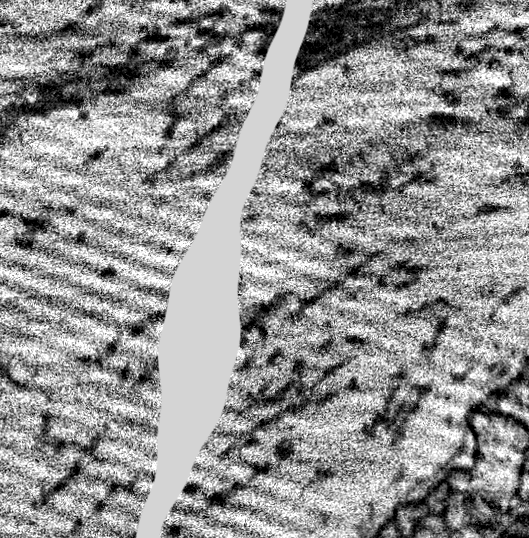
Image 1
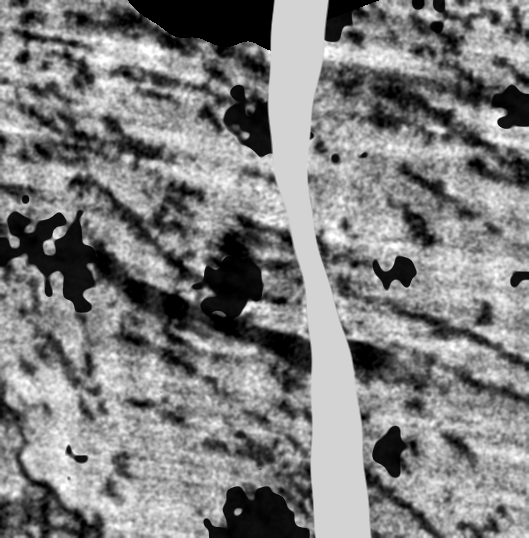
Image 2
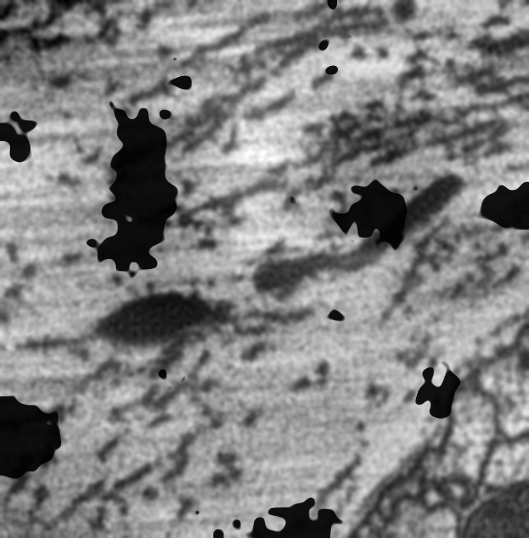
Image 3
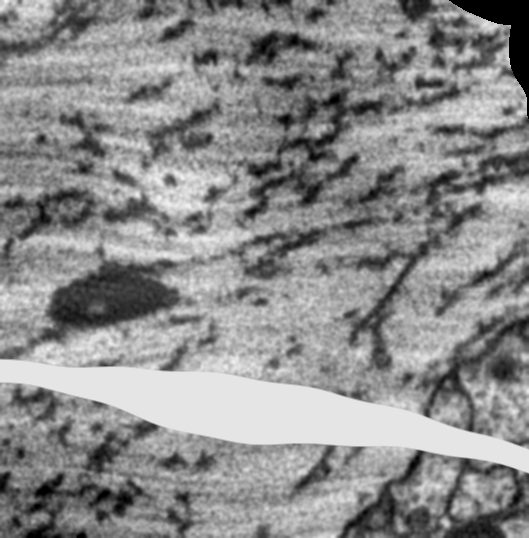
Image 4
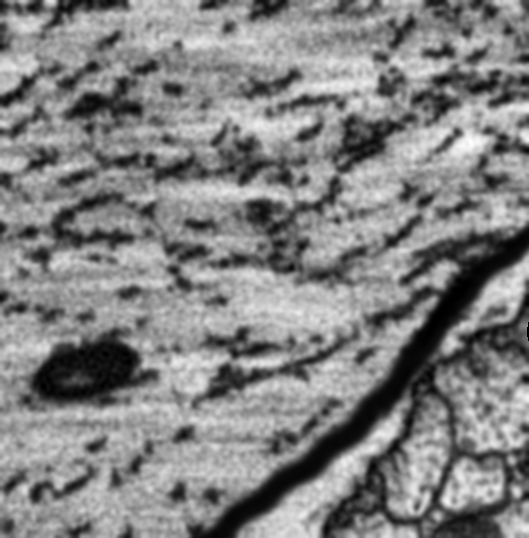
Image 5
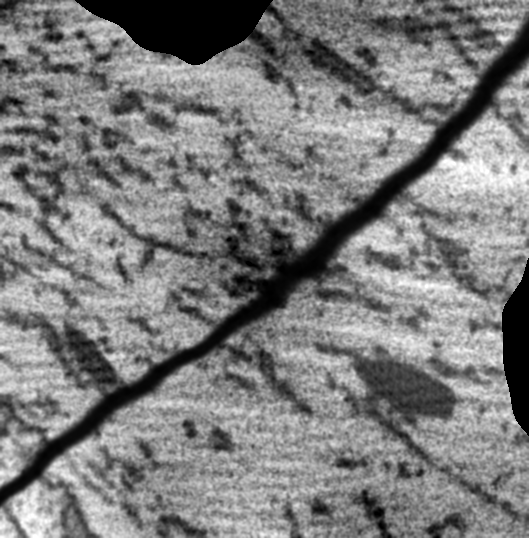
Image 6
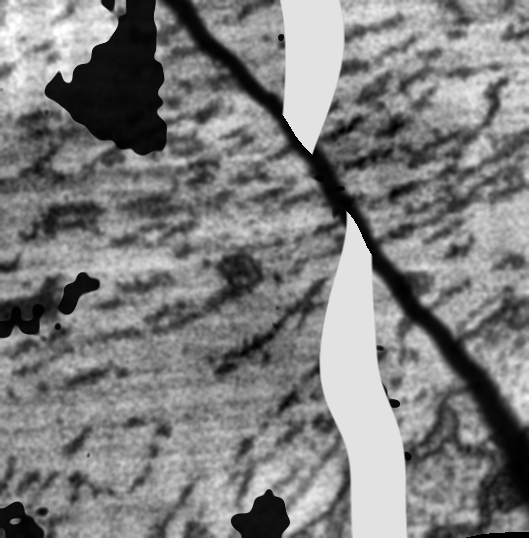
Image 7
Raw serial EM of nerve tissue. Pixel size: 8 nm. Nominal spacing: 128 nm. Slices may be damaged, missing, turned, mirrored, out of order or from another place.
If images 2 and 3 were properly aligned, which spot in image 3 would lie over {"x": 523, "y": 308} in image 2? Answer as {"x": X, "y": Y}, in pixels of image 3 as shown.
{"x": 55, "y": 247}

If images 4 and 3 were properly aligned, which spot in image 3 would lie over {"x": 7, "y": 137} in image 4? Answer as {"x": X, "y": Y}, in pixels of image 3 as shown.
{"x": 6, "y": 189}

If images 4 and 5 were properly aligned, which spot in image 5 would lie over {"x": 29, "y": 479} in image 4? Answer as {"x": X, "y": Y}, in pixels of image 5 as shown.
{"x": 46, "y": 519}

